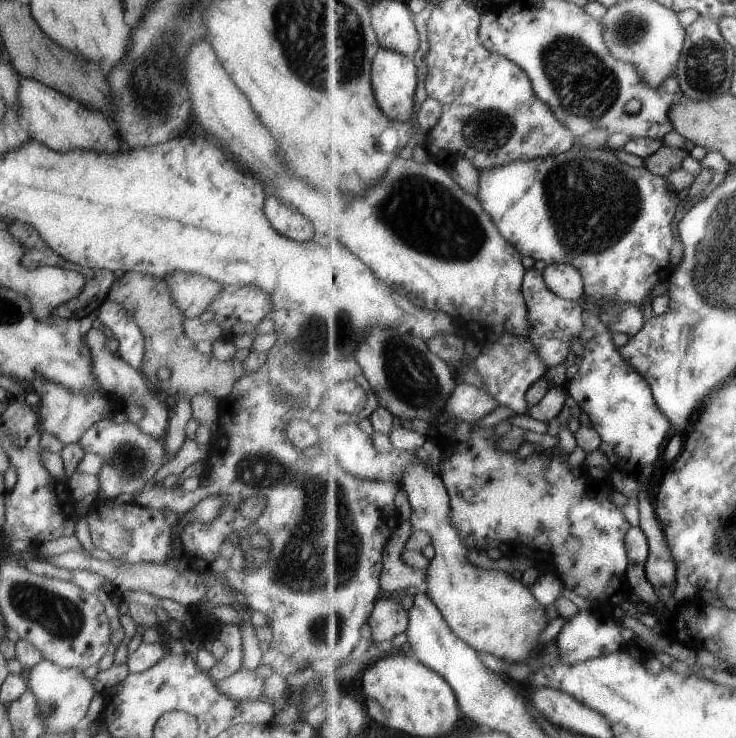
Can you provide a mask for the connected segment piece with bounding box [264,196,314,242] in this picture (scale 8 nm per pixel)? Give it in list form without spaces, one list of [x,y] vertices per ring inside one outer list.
[[[269,196],[264,202],[264,214],[276,232],[289,239],[300,240],[300,242],[313,240],[314,228],[310,224],[310,220],[300,216],[300,212],[296,212],[296,208],[292,208],[292,204],[284,204],[284,200]]]

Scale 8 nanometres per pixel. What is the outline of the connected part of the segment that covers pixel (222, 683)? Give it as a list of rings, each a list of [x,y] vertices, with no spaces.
[[[240,667],[235,674],[216,680],[216,686],[226,696],[239,701],[255,701],[264,698],[265,680],[258,672]]]

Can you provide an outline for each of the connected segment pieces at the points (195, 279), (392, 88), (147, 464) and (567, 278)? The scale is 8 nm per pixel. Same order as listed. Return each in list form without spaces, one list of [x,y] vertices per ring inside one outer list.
[[[180,270],[166,276],[165,282],[185,319],[200,316],[224,288],[216,280]]]
[[[382,47],[374,61],[373,84],[380,106],[392,117],[402,123],[412,122],[416,113],[416,90],[418,90],[418,66],[413,56],[388,50]]]
[[[108,418],[101,420],[82,434],[79,445],[85,453],[104,456],[104,464],[98,474],[98,497],[102,500],[114,500],[119,493],[136,494],[144,487],[152,487],[160,480],[162,466],[170,460],[163,440],[142,432],[136,423],[128,421],[118,424]]]
[[[552,263],[544,271],[550,288],[556,294],[581,302],[587,295],[583,272],[573,264]]]

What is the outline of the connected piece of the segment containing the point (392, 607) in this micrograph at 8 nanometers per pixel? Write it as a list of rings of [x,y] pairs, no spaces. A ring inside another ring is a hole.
[[[383,595],[377,602],[376,610],[370,618],[370,626],[374,638],[372,642],[382,640],[394,640],[402,632],[408,632],[411,623],[411,614],[402,605],[402,602],[394,600],[394,596]]]

